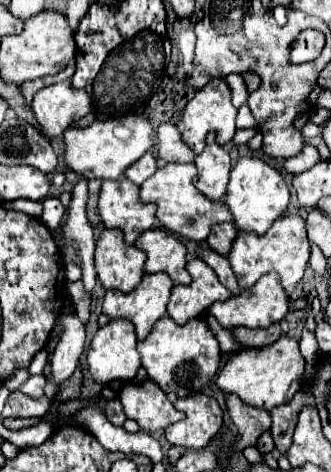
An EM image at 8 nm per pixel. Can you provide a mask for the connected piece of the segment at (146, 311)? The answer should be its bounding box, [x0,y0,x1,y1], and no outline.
[102,272,172,340]

